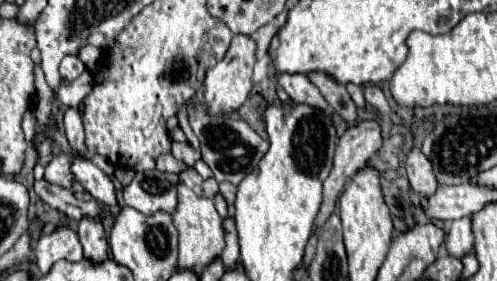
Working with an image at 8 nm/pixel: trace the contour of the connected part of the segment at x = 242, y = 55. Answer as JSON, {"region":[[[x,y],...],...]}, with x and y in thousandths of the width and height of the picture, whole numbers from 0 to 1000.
{"region":[[[473,121],[453,206],[437,235],[416,249],[412,363],[416,363],[425,406],[441,413],[441,406],[469,399],[497,356],[497,342],[501,342],[505,313],[509,313],[505,306],[505,270],[509,270],[509,235],[513,235],[513,185],[517,185],[517,157],[513,157],[513,142],[505,128]]]}

